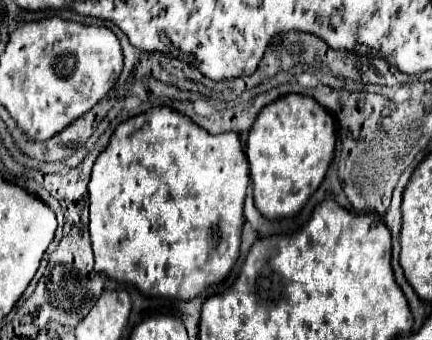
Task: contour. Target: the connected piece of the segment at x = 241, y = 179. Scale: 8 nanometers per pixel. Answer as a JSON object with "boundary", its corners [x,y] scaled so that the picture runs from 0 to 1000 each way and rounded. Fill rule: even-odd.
{"boundary":[[[387,312],[299,347],[271,371],[211,506],[206,682],[225,800],[313,835],[331,865],[428,888],[456,876],[479,841],[521,824],[549,771],[572,547],[572,459],[544,388],[484,394]]]}

